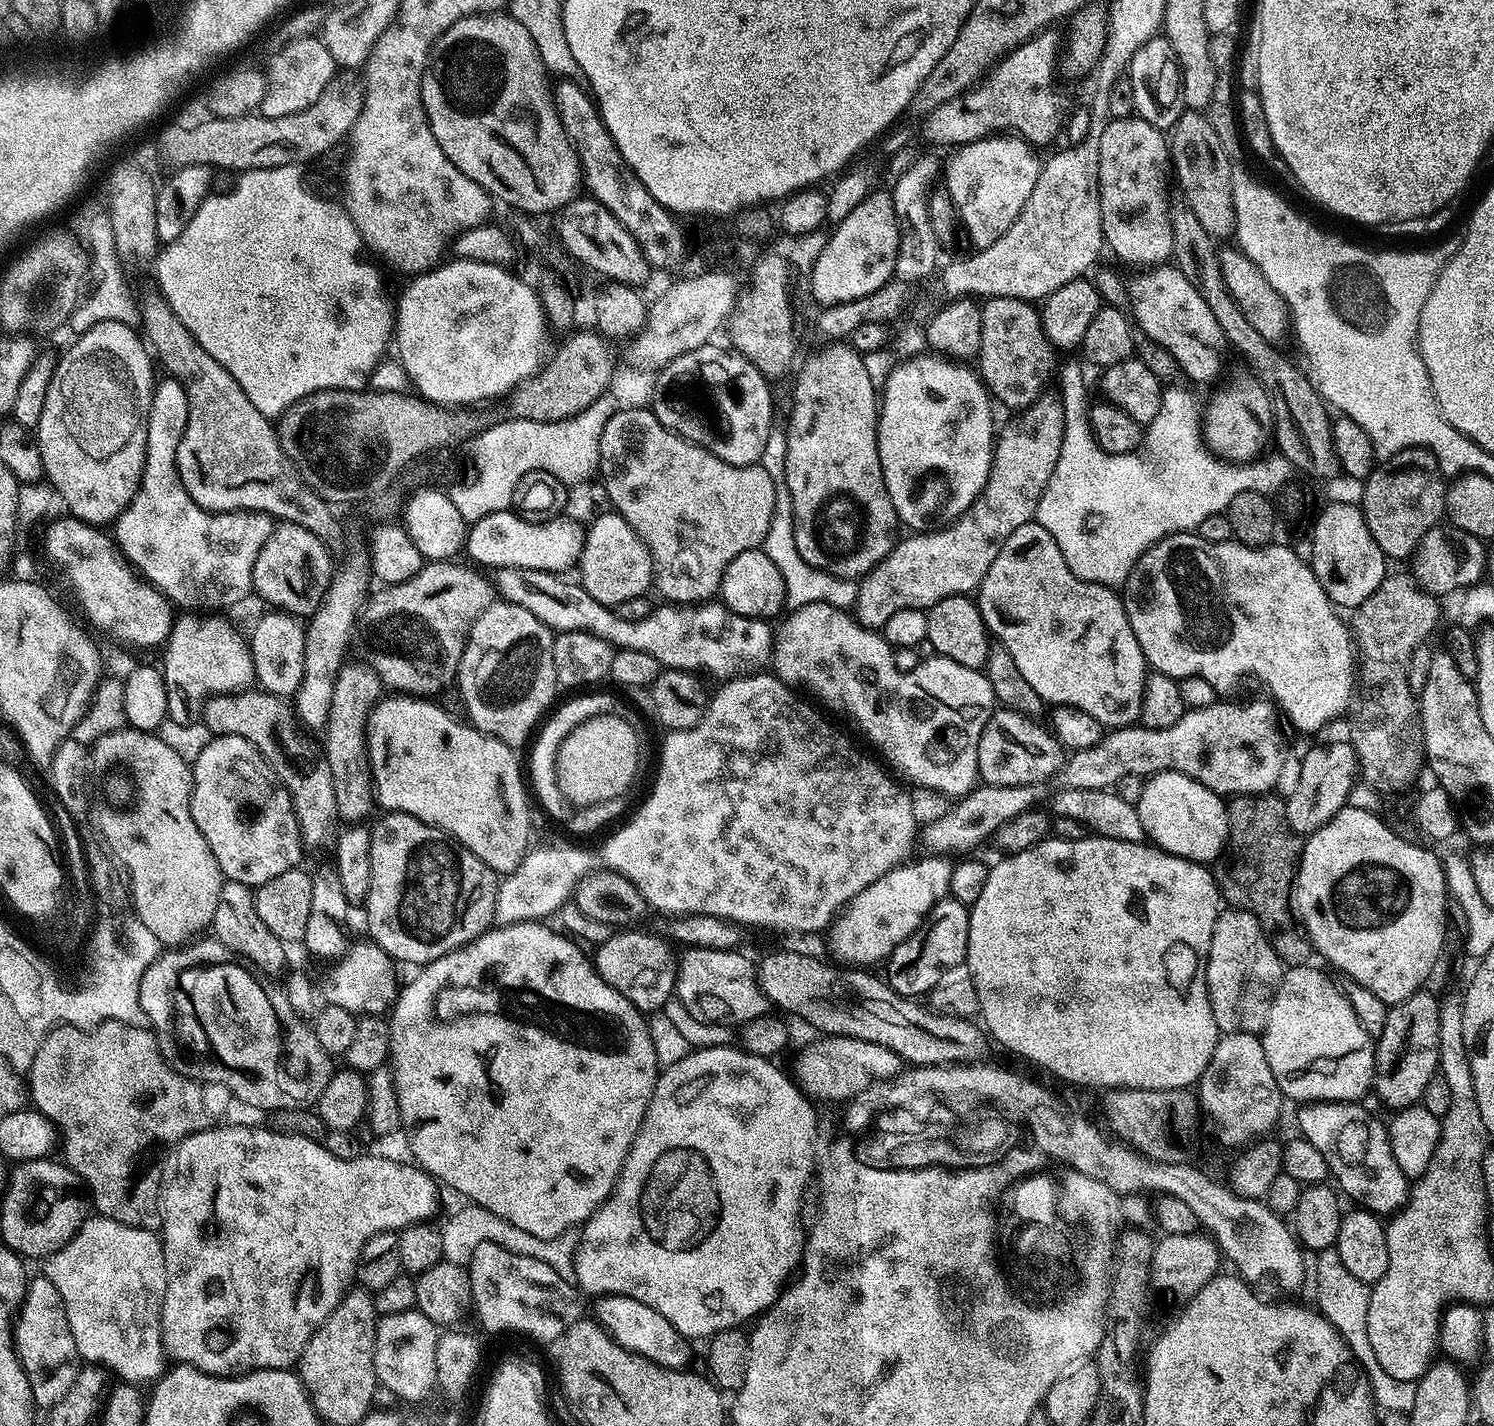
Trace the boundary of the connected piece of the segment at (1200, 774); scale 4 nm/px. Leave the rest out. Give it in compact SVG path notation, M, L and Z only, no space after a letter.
M1267 699L1256 700L1253 704L1208 704L1205 708L1189 707L1183 718L1174 726L1165 728L1145 728L1129 726L1105 731L1104 736L1094 746L1086 750L1072 752L1061 763L1054 777L1059 790L1115 789L1116 783L1126 774L1147 778L1159 772L1181 772L1214 790L1221 798L1272 792L1284 772L1284 748L1276 733L1278 712Z

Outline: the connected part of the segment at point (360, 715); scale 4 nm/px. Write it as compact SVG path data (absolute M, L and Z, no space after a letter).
M348 662L338 673L331 694L327 726L322 736L322 749L330 766L330 774L334 778L334 794L338 798L341 817L348 822L363 821L363 816L374 808L372 770L368 766L364 719L372 706L370 698L376 700L381 697L380 688L382 689L382 681L371 665Z

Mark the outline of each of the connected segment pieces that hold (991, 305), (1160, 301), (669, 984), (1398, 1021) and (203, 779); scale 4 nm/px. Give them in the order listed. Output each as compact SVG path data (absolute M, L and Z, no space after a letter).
M994 297L983 301L982 342L978 353L980 379L988 386L997 405L1023 410L1045 395L1048 379L1057 371L1057 349L1053 348L1040 321L1041 309L1033 301L1016 297Z
M1157 266L1149 268L1136 274L1128 284L1128 304L1131 319L1135 327L1146 333L1151 340L1158 342L1176 359L1177 369L1185 372L1192 380L1197 380L1200 384L1208 384L1211 380L1216 380L1224 372L1224 363L1228 360L1230 345L1226 334L1222 334L1222 326L1218 326L1218 318L1214 318L1214 310L1206 306L1206 298L1200 289L1180 271L1179 267Z
M616 930L596 948L594 969L597 975L622 998L626 998L642 1014L656 1014L665 1002L674 996L676 987L676 967L673 956L666 945L648 932L636 930Z
M1428 990L1415 992L1401 1004L1388 1009L1386 1025L1377 1039L1375 1054L1374 1094L1391 1109L1397 1112L1413 1107L1420 1101L1421 1094L1430 1078L1436 1075L1440 1063L1438 1050L1439 999Z
M213 735L202 754L198 754L191 765L191 770L192 817L198 830L202 830L221 873L227 879L239 884L259 886L270 882L270 878L278 878L278 874L286 874L286 870L301 863L302 841L292 805L292 794L276 777L275 770L264 761L264 755L257 752L250 742L246 742L246 738Z

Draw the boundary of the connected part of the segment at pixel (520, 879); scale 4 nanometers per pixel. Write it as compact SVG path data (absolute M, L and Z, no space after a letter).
M552 844L549 848L529 847L520 865L499 881L496 890L496 905L492 911L495 923L527 924L540 922L551 912L556 912L564 903L573 899L576 883L588 875L588 856L580 848L568 844Z

